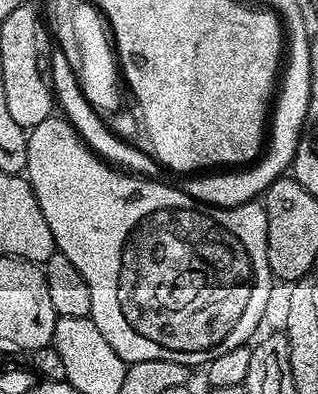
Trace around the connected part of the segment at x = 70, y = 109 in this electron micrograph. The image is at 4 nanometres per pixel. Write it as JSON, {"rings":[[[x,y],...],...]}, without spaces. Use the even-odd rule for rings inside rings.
{"rings":[[[56,48],[52,52],[52,76],[50,72],[50,87],[54,93],[55,103],[59,111],[63,113],[69,124],[76,129],[76,133],[84,139],[84,143],[96,153],[97,156],[121,169],[127,170],[132,174],[139,174],[144,178],[152,178],[157,175],[158,164],[147,151],[139,152],[129,141],[121,140],[116,133],[111,132],[104,124],[101,113],[89,104],[80,83],[77,80],[77,73],[74,71],[73,61],[68,61],[68,56],[62,49]],[[61,108],[61,110],[60,110]],[[121,164],[121,165],[120,165]]]}

